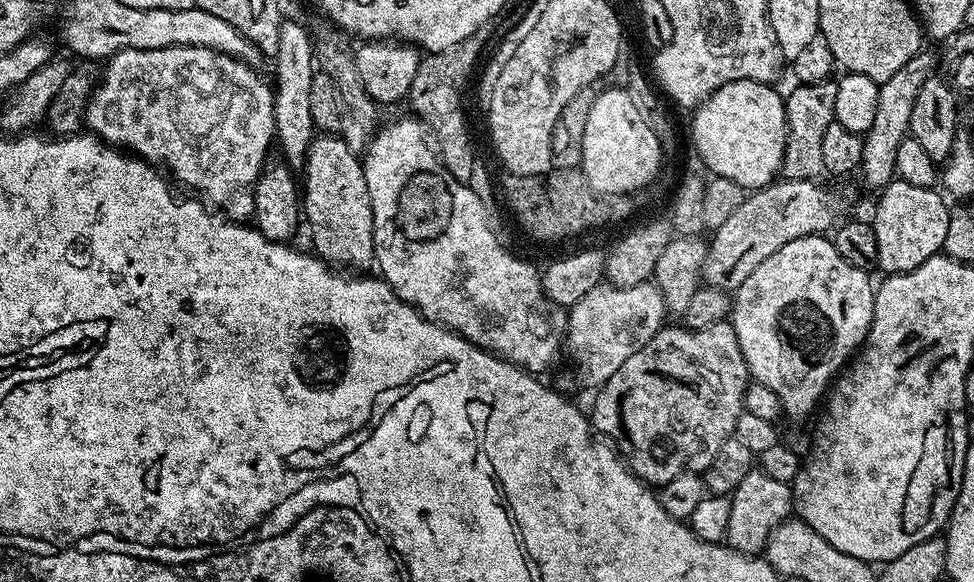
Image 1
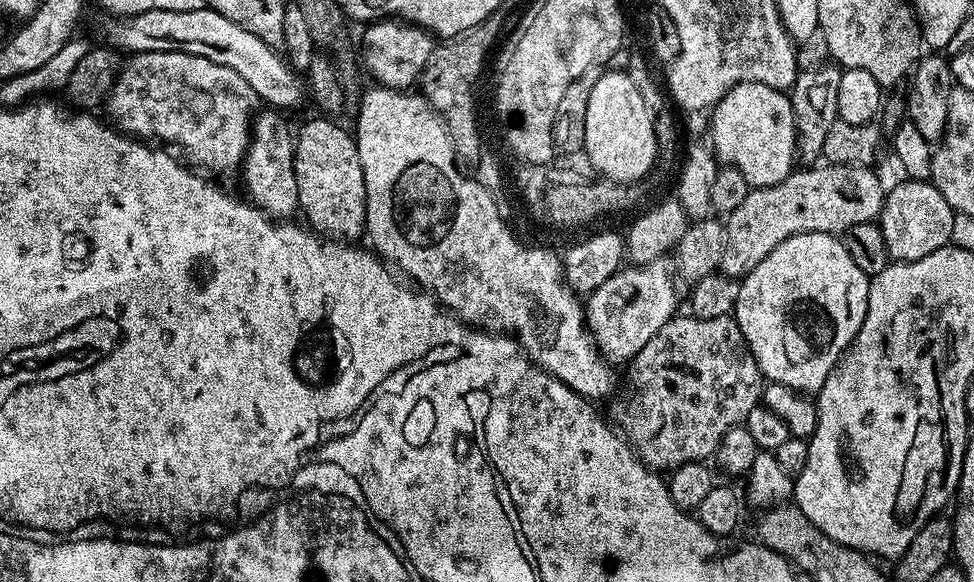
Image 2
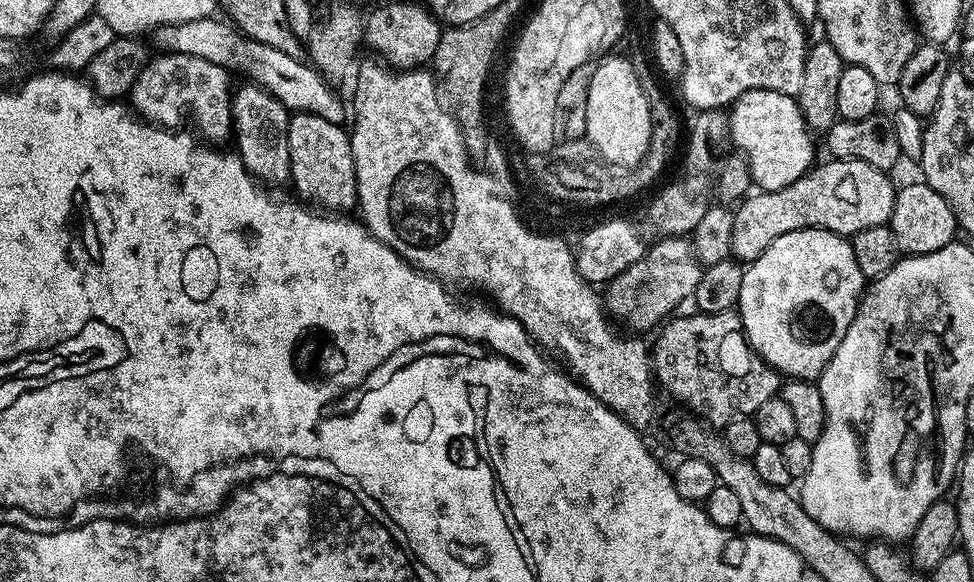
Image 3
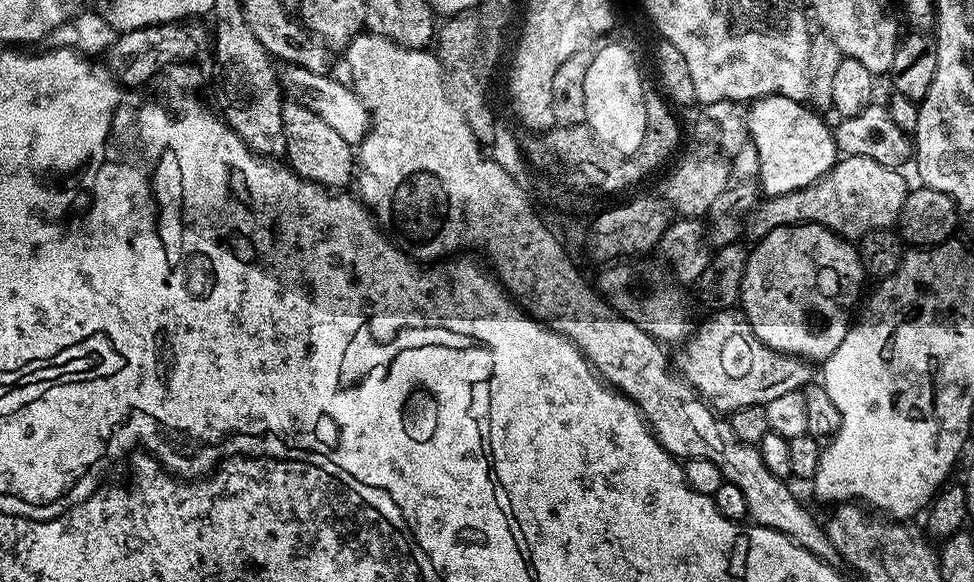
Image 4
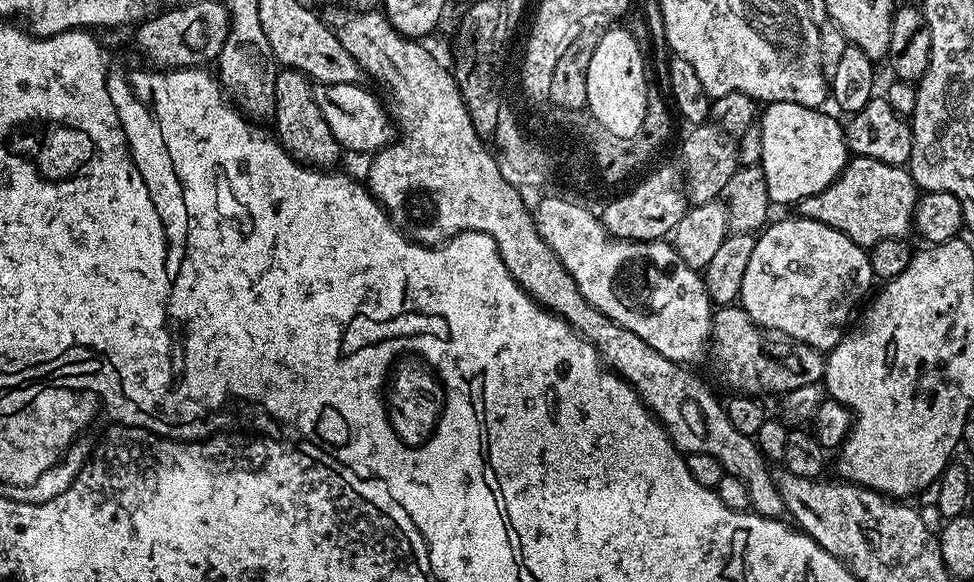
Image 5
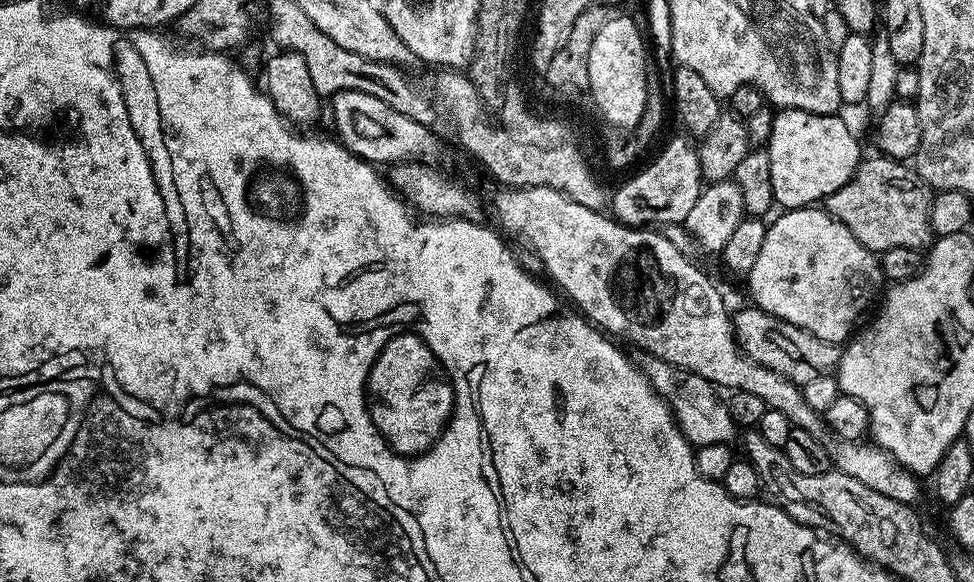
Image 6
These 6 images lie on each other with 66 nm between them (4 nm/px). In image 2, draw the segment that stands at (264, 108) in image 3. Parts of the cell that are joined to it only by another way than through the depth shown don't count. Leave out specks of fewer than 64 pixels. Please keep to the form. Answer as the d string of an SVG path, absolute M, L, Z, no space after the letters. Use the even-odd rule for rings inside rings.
M268 108L255 115L250 129L249 145L242 173L251 203L272 219L282 222L299 211L298 182L294 162L295 137L279 111Z

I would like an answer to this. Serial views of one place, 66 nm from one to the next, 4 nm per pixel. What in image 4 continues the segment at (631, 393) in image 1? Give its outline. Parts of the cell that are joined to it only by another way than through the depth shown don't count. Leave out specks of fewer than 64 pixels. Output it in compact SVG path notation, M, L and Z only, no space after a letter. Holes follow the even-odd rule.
M716 310L711 313L709 320L697 323L693 327L687 340L683 341L674 352L674 368L685 382L696 390L696 393L705 400L713 412L730 414L734 410L742 410L742 406L766 405L774 402L774 398L782 394L799 392L806 385L813 383L813 365L799 356L785 356L766 346L754 334L754 330L740 310Z

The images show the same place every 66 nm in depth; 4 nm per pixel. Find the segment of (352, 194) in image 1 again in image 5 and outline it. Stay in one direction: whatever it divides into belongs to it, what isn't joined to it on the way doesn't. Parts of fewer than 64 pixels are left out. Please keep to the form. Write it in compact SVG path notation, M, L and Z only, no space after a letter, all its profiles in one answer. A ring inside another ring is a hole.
M284 68L277 71L277 80L274 82L274 98L276 105L273 110L274 123L276 122L275 139L281 146L302 164L309 166L332 166L342 155L340 143L334 138L326 118L322 118L322 110L318 102L312 97L313 85L307 76L297 72L294 68Z

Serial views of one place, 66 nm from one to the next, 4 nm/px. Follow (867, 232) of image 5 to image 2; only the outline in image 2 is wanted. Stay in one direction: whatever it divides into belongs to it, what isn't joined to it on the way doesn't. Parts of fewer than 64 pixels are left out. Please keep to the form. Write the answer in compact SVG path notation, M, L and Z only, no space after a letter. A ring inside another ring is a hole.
M824 162L819 166L804 166L794 170L785 180L774 186L752 188L742 204L726 216L726 242L719 271L726 276L743 278L750 274L750 270L754 270L754 266L758 266L758 262L762 262L762 258L766 258L766 254L770 254L770 250L774 250L774 246L786 242L786 238L811 232L836 236L850 230L850 226L873 223L884 209L886 195L885 185L880 185L880 180L874 173L872 168L861 168L858 164Z

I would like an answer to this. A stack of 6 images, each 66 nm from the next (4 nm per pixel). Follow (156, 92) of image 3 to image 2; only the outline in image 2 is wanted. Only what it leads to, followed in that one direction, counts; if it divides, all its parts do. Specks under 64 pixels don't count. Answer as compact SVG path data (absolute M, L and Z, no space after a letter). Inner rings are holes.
M138 52L129 60L121 67L106 101L107 119L119 131L125 136L181 148L183 159L193 169L217 177L243 165L258 97L238 70L181 52Z

